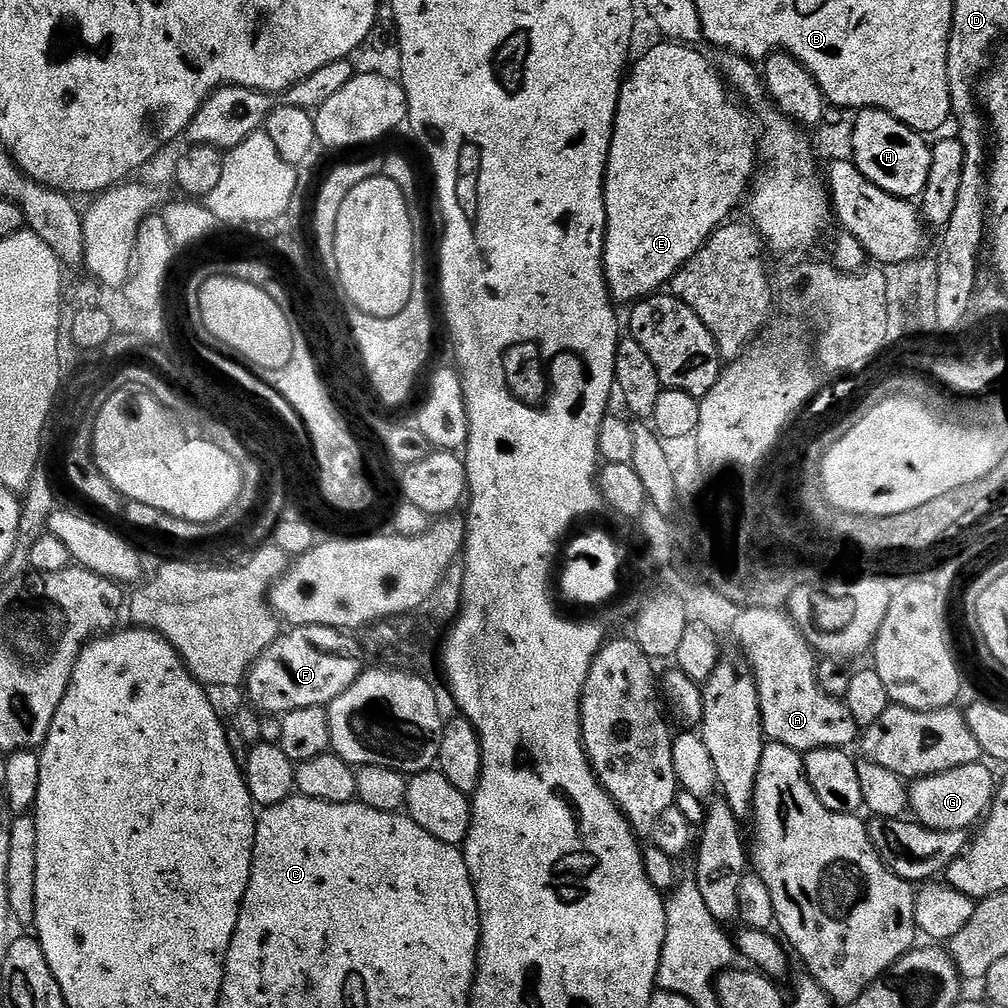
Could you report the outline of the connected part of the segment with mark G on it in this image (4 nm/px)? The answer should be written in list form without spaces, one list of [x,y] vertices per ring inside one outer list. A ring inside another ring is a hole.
[[[984,762],[979,764],[967,764],[961,768],[955,768],[950,772],[944,772],[942,775],[917,779],[910,788],[911,815],[916,815],[917,817],[913,817],[924,827],[941,834],[960,832],[963,828],[970,827],[976,819],[979,821],[981,817],[991,809],[992,801],[996,795],[998,780],[997,777],[992,777],[992,772],[987,766],[989,767],[989,765]]]

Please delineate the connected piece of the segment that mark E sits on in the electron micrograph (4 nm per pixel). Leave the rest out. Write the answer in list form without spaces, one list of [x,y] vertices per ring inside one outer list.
[[[663,42],[656,44],[640,61],[631,65],[620,86],[620,101],[616,111],[616,121],[610,142],[608,168],[604,172],[604,205],[606,206],[606,238],[604,239],[604,277],[608,283],[608,292],[613,301],[631,306],[667,285],[676,277],[702,246],[718,229],[729,223],[732,211],[741,207],[742,201],[749,195],[750,181],[758,172],[758,140],[752,137],[752,120],[745,105],[730,91],[719,67],[716,68],[699,52],[699,47],[679,42]]]

